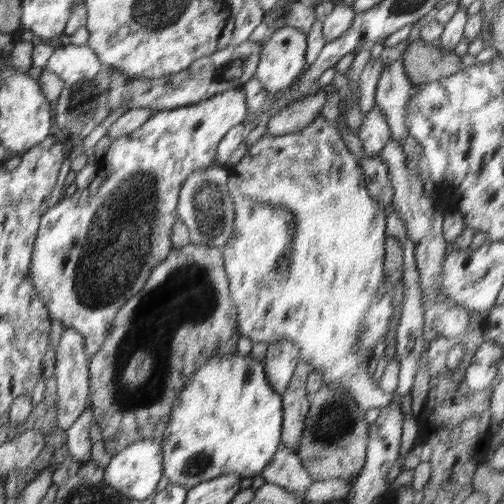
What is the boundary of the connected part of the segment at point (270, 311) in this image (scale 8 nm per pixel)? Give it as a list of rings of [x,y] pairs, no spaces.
[[[318,117],[302,131],[276,137],[265,135],[248,148],[248,152],[236,166],[228,167],[228,171],[228,190],[234,201],[235,210],[234,232],[221,250],[223,252],[223,267],[229,280],[229,293],[237,308],[236,333],[250,338],[253,344],[257,342],[270,344],[280,340],[291,340],[299,345],[299,363],[308,363],[314,371],[318,370],[322,374],[323,384],[331,384],[337,390],[345,390],[357,402],[362,413],[371,408],[386,408],[392,402],[393,393],[385,393],[380,389],[379,383],[372,381],[370,374],[368,374],[368,366],[363,363],[365,360],[361,357],[361,352],[357,347],[357,334],[369,306],[372,306],[375,296],[379,294],[379,288],[385,277],[387,216],[384,214],[384,209],[370,196],[363,169],[360,168],[358,160],[350,154],[345,146],[335,124],[328,122],[324,117]]]

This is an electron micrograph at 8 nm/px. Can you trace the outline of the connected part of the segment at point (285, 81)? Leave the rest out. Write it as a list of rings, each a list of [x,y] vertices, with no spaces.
[[[286,25],[264,42],[254,74],[263,90],[270,94],[282,92],[304,71],[306,36],[307,33]]]

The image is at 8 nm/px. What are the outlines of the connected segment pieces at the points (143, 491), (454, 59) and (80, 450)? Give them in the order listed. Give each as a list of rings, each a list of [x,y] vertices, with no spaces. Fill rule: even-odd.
[[[139,439],[124,450],[118,451],[106,468],[101,470],[106,484],[119,490],[130,499],[146,500],[155,494],[156,487],[163,477],[163,450],[160,439]]]
[[[421,38],[410,42],[402,62],[413,86],[448,78],[463,69],[460,55],[431,47]]]
[[[86,406],[78,420],[66,431],[67,447],[69,454],[74,458],[77,464],[86,464],[90,458],[90,441],[89,428],[93,423],[93,410]]]

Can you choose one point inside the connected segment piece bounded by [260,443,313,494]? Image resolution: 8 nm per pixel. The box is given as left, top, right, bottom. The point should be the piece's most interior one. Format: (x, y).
(285, 469)

